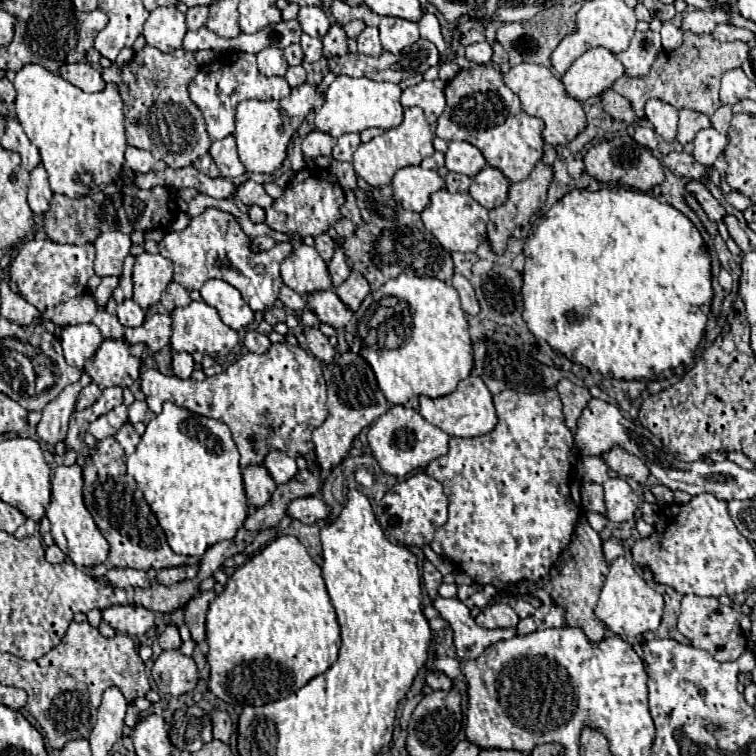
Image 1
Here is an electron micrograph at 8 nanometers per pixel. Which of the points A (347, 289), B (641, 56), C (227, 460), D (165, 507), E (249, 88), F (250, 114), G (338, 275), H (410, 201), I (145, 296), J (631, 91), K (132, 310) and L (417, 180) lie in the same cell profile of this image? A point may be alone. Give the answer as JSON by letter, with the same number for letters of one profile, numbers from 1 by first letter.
{"A":1,"B":2,"C":3,"D":3,"E":4,"F":5,"G":6,"H":7,"I":8,"J":9,"K":10,"L":7}

